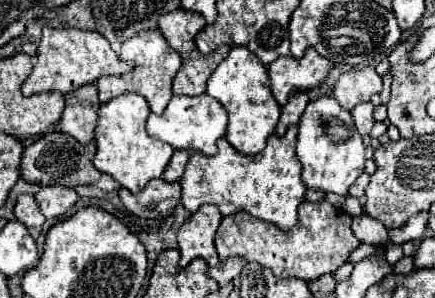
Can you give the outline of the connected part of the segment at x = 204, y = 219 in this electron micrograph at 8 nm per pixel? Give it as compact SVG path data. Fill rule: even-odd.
M202 205L192 213L182 227L178 229L178 249L180 249L180 267L186 267L192 259L202 257L206 263L218 265L220 259L214 249L214 233L222 221L222 213L214 205Z

